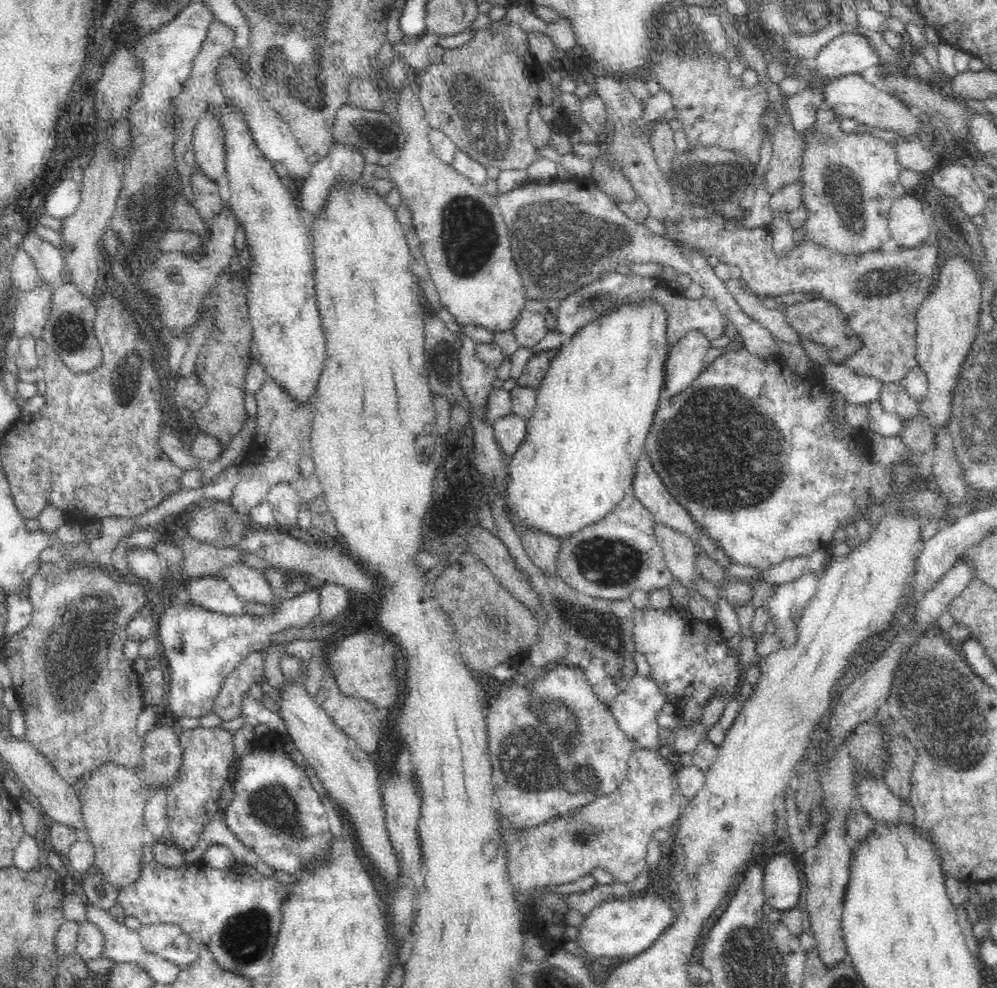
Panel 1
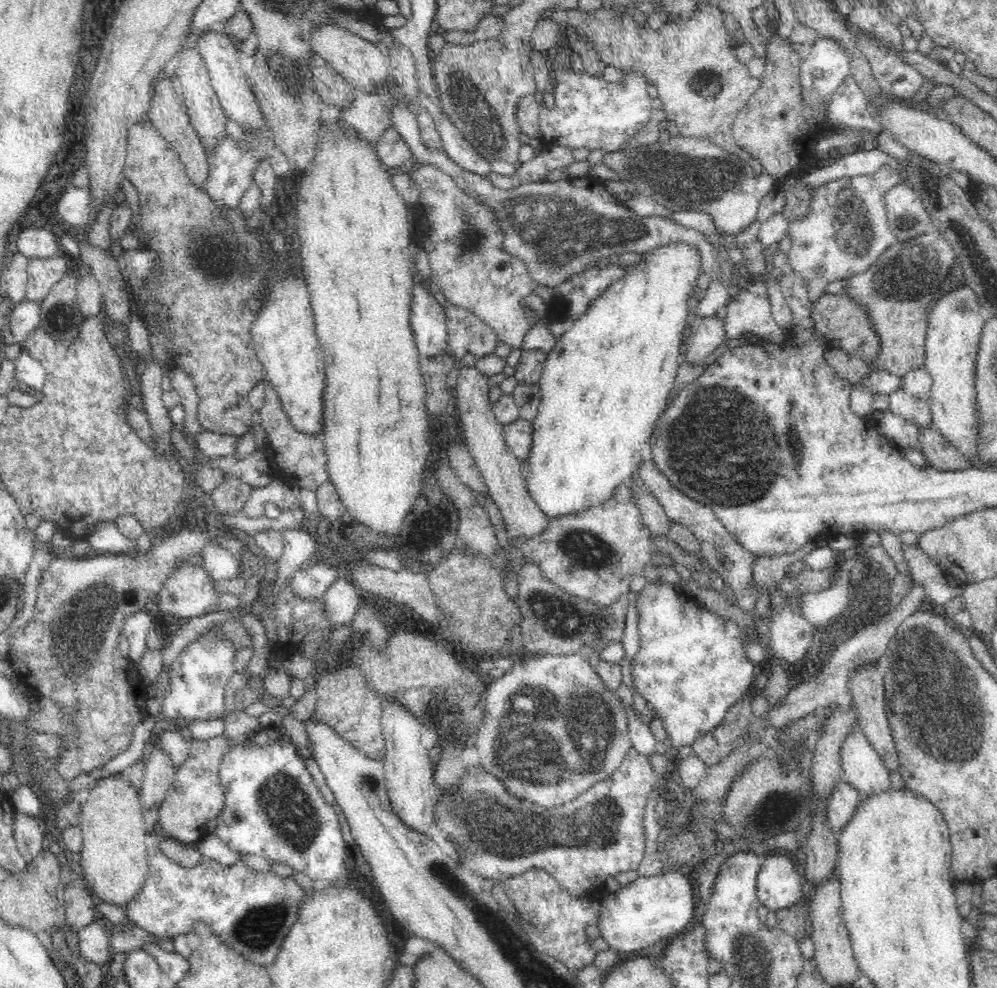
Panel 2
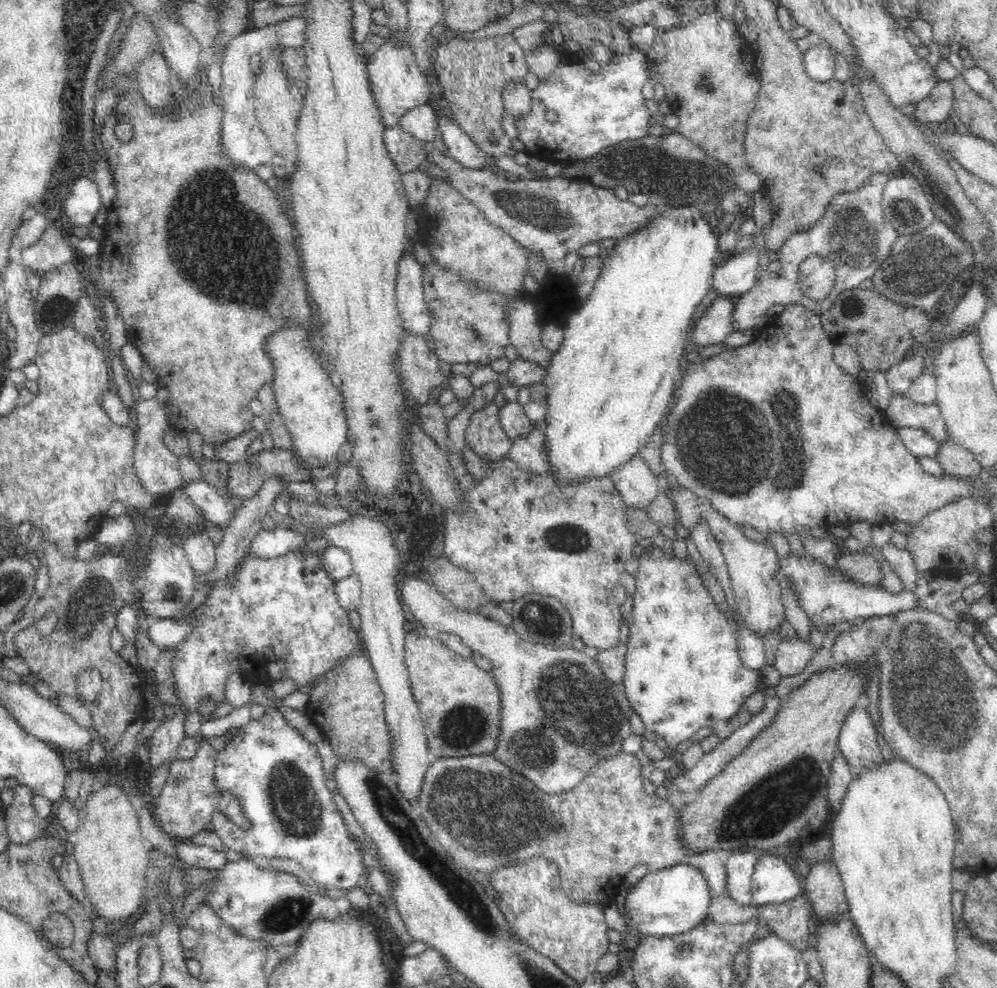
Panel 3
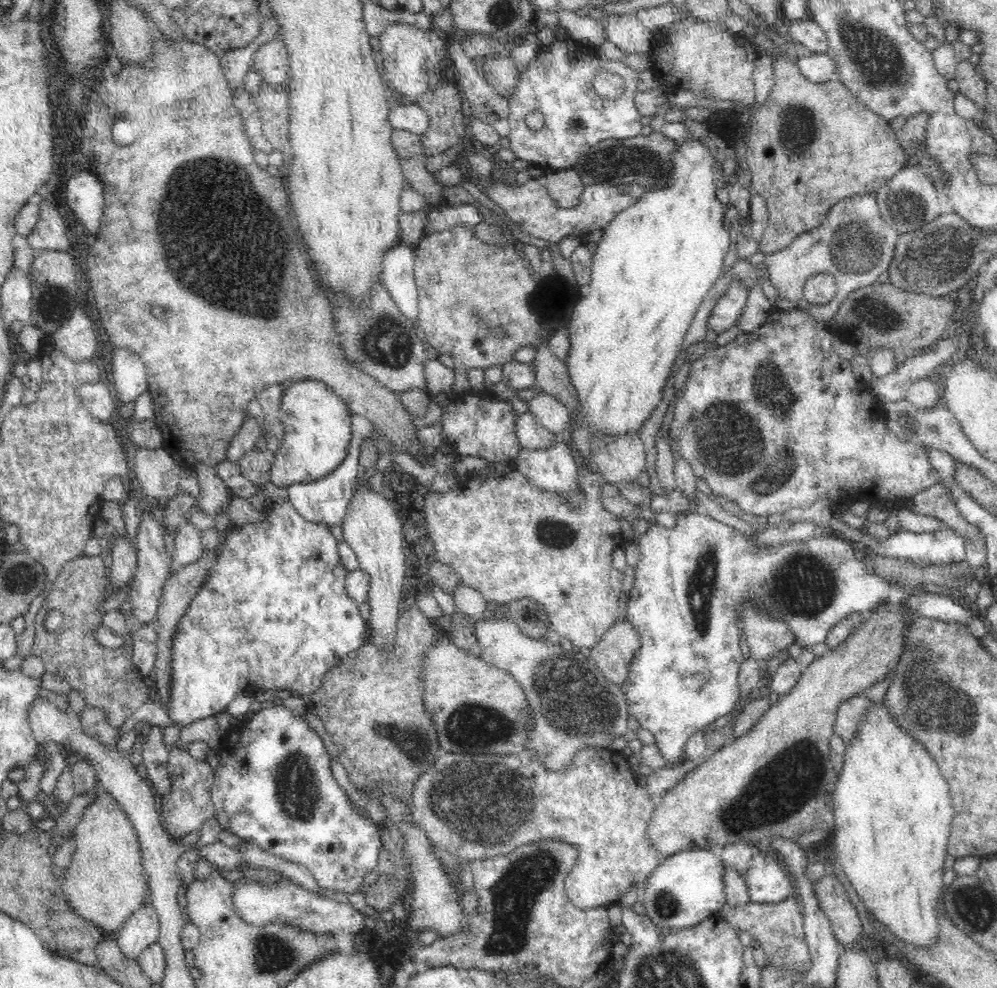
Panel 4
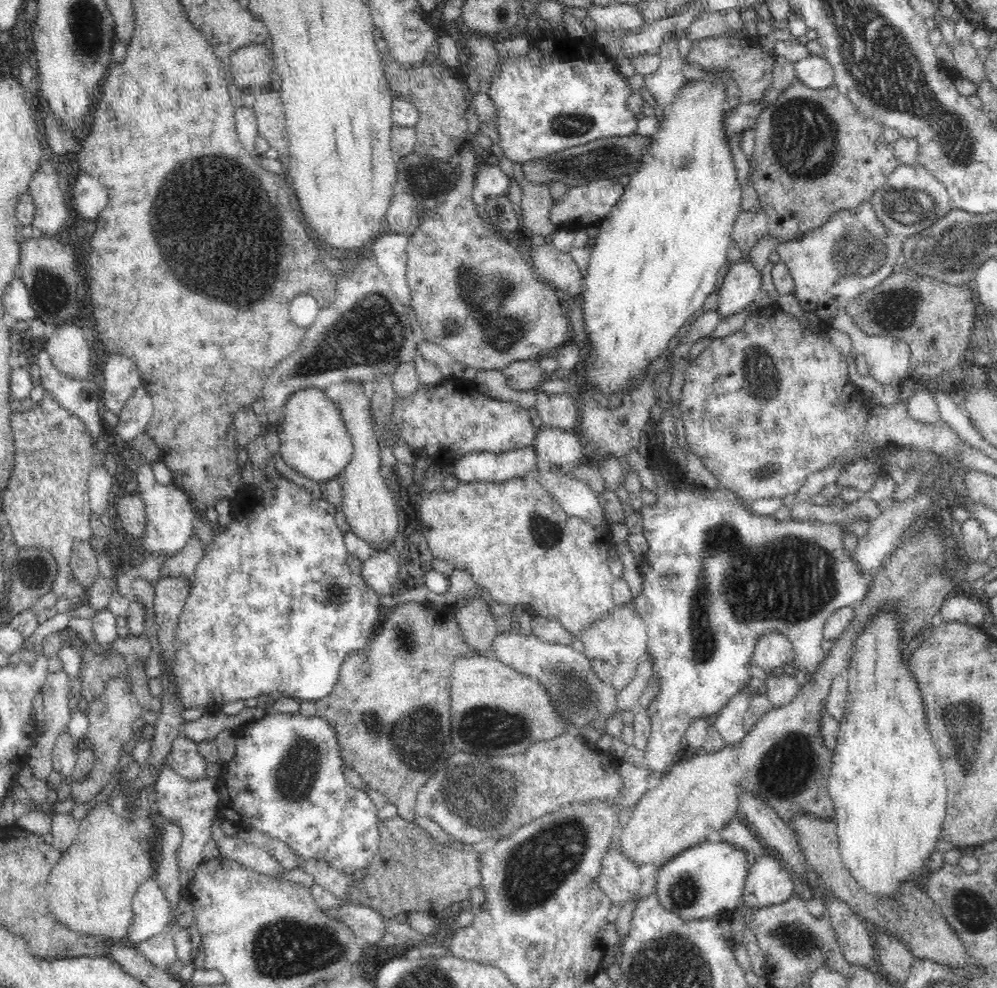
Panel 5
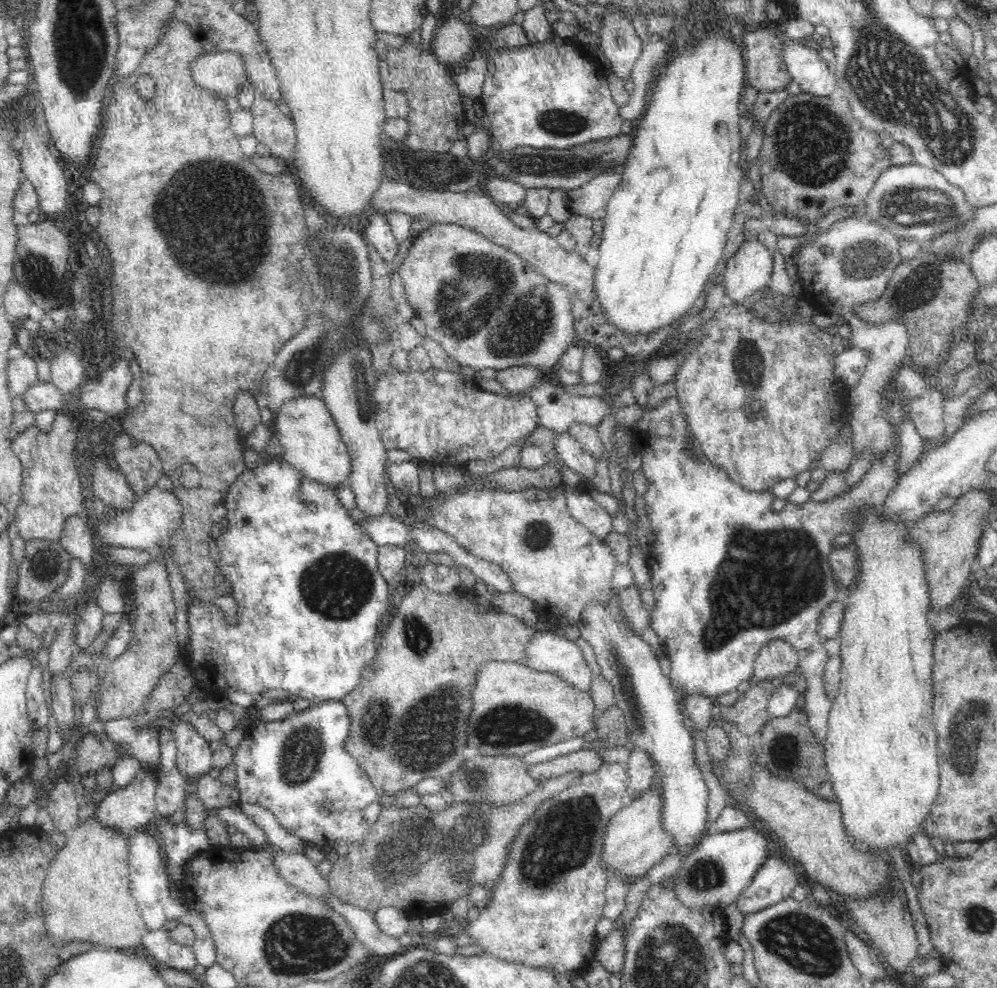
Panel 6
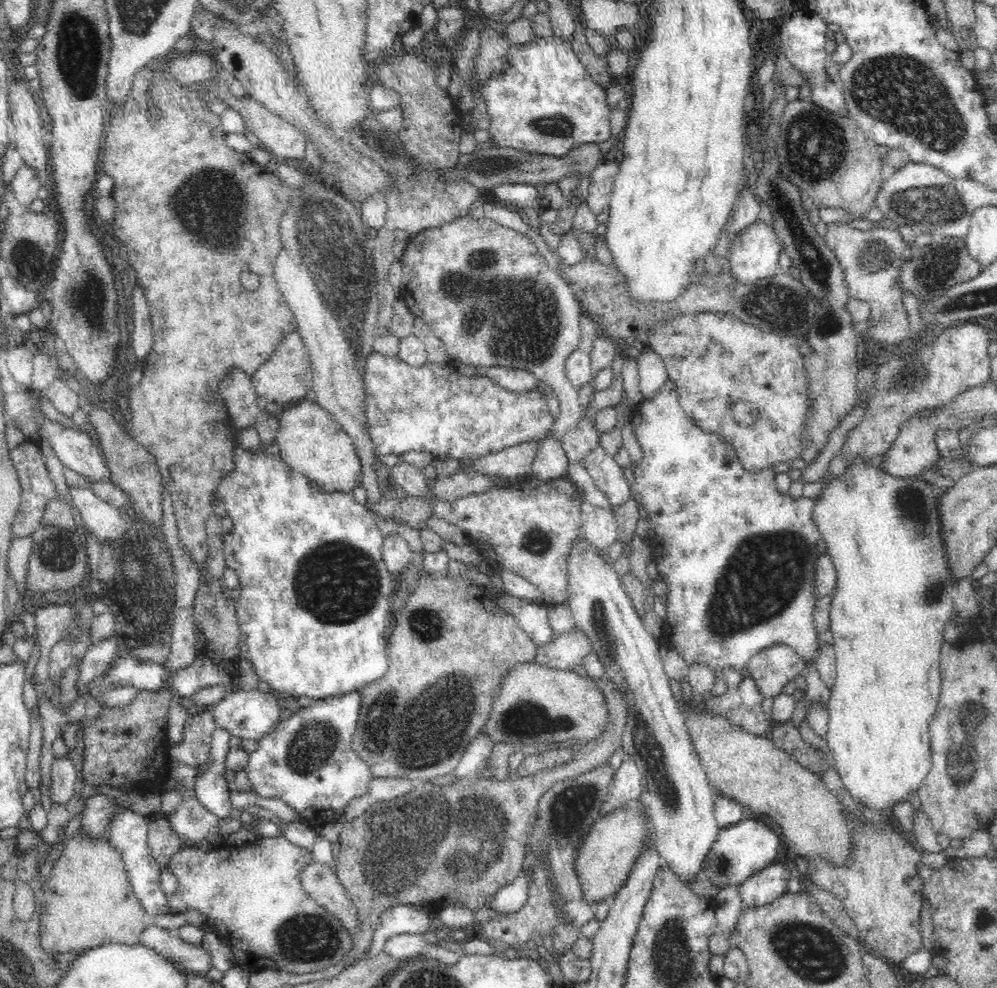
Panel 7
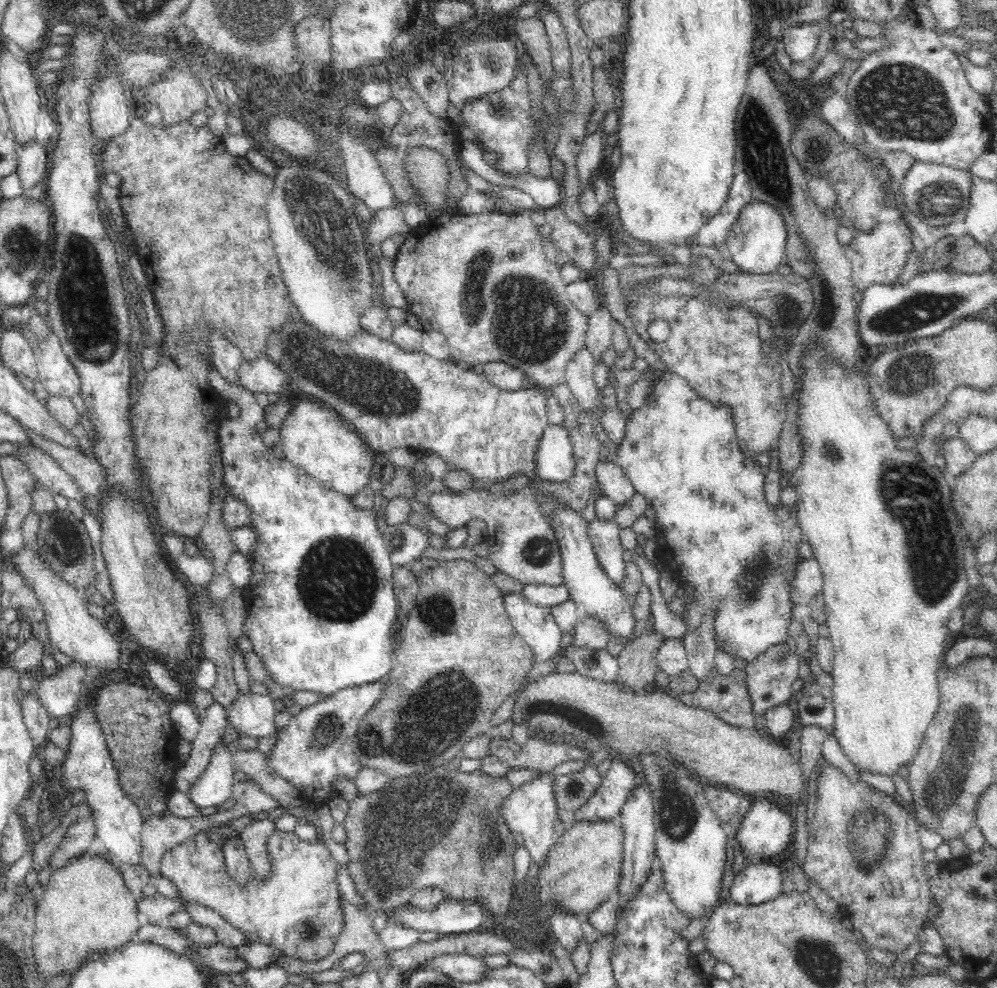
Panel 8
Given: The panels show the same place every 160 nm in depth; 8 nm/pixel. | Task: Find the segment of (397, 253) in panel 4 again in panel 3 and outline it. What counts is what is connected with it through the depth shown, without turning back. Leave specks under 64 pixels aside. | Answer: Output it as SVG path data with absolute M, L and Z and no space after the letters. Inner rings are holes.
M412 255L402 256L395 282L398 310L405 330L429 340L432 313L424 298L422 265Z

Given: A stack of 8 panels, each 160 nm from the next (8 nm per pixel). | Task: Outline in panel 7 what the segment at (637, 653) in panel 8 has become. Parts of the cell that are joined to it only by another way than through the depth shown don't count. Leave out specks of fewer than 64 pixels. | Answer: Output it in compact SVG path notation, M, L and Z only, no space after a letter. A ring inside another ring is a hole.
M606 681L603 690L609 710L606 728L599 737L580 744L571 762L532 777L515 776L512 780L462 778L442 786L418 786L390 802L371 801L365 813L349 823L342 824L338 840L341 850L335 873L358 911L358 940L354 944L354 950L362 952L372 942L379 918L388 908L399 905L423 907L424 904L444 900L446 903L459 904L476 912L488 906L491 896L494 896L499 888L513 882L523 870L530 825L535 818L534 806L542 794L554 782L570 780L570 776L582 775L610 763L613 752L621 746L628 701L614 682Z

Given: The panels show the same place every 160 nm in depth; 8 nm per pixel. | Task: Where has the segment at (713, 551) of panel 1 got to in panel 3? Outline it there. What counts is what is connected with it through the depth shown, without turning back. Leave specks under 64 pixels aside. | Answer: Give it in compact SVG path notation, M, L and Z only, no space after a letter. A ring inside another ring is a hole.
M664 471L658 476L656 485L660 492L667 493L678 514L680 514L679 520L686 530L690 530L698 522L702 524L700 520L708 525L725 558L730 583L734 589L734 599L738 603L738 610L744 618L747 628L761 638L778 632L780 626L786 621L785 608L781 599L781 586L777 574L781 549L776 548L772 540L766 544L748 539L738 526L733 525L726 517L716 511L708 500L702 500L695 492L670 483L665 478Z

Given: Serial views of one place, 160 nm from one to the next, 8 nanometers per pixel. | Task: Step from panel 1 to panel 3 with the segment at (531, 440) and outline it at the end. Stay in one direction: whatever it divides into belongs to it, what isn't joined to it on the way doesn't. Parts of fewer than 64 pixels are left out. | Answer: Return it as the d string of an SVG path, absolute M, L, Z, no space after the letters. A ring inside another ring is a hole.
M671 205L666 211L655 215L640 230L634 230L632 234L626 234L624 238L618 238L615 241L615 247L604 259L604 266L602 266L602 272L594 286L594 290L592 290L590 296L583 300L582 306L568 316L568 324L566 324L564 330L562 344L558 350L553 352L542 382L547 396L547 413L545 416L547 426L543 430L545 436L544 446L549 462L549 475L557 479L557 482L576 484L576 482L582 482L586 478L608 476L614 468L622 466L634 454L638 454L638 450L647 443L652 432L663 425L669 407L673 403L671 396L676 392L679 377L683 373L684 356L686 355L684 347L690 336L688 334L690 320L694 316L694 310L698 308L698 304L704 296L710 292L713 284L714 255L719 248L717 232L711 228L712 220L708 217L704 218L703 215L698 205L679 205L678 207Z

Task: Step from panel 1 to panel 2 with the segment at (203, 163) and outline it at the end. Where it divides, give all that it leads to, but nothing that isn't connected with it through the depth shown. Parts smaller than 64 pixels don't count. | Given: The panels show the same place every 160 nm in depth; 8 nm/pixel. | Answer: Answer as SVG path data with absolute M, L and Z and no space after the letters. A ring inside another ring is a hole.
M184 47L180 54L176 54L176 56L178 56L178 64L174 72L176 73L177 86L187 107L191 125L202 141L205 151L210 153L219 144L219 141L225 138L226 114L222 105L220 105L220 99L218 99L214 87L211 85L211 78L204 61L196 49L194 47Z

